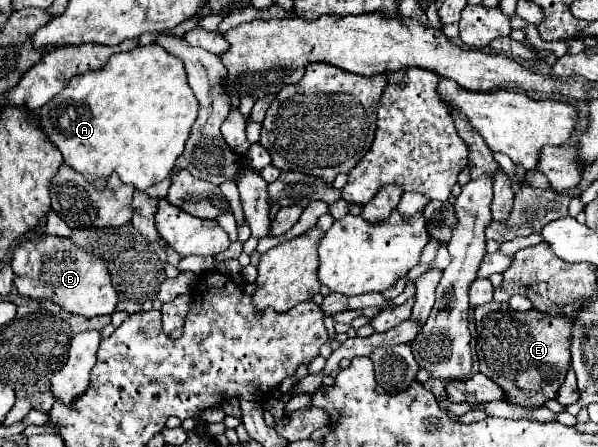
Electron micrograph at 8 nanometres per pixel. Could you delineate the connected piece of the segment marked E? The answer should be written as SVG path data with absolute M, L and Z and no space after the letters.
M490 301L474 309L474 323L478 331L476 355L480 373L500 385L508 403L538 409L558 395L570 369L572 319L562 315L552 317L536 309L518 313L508 309L506 303Z

